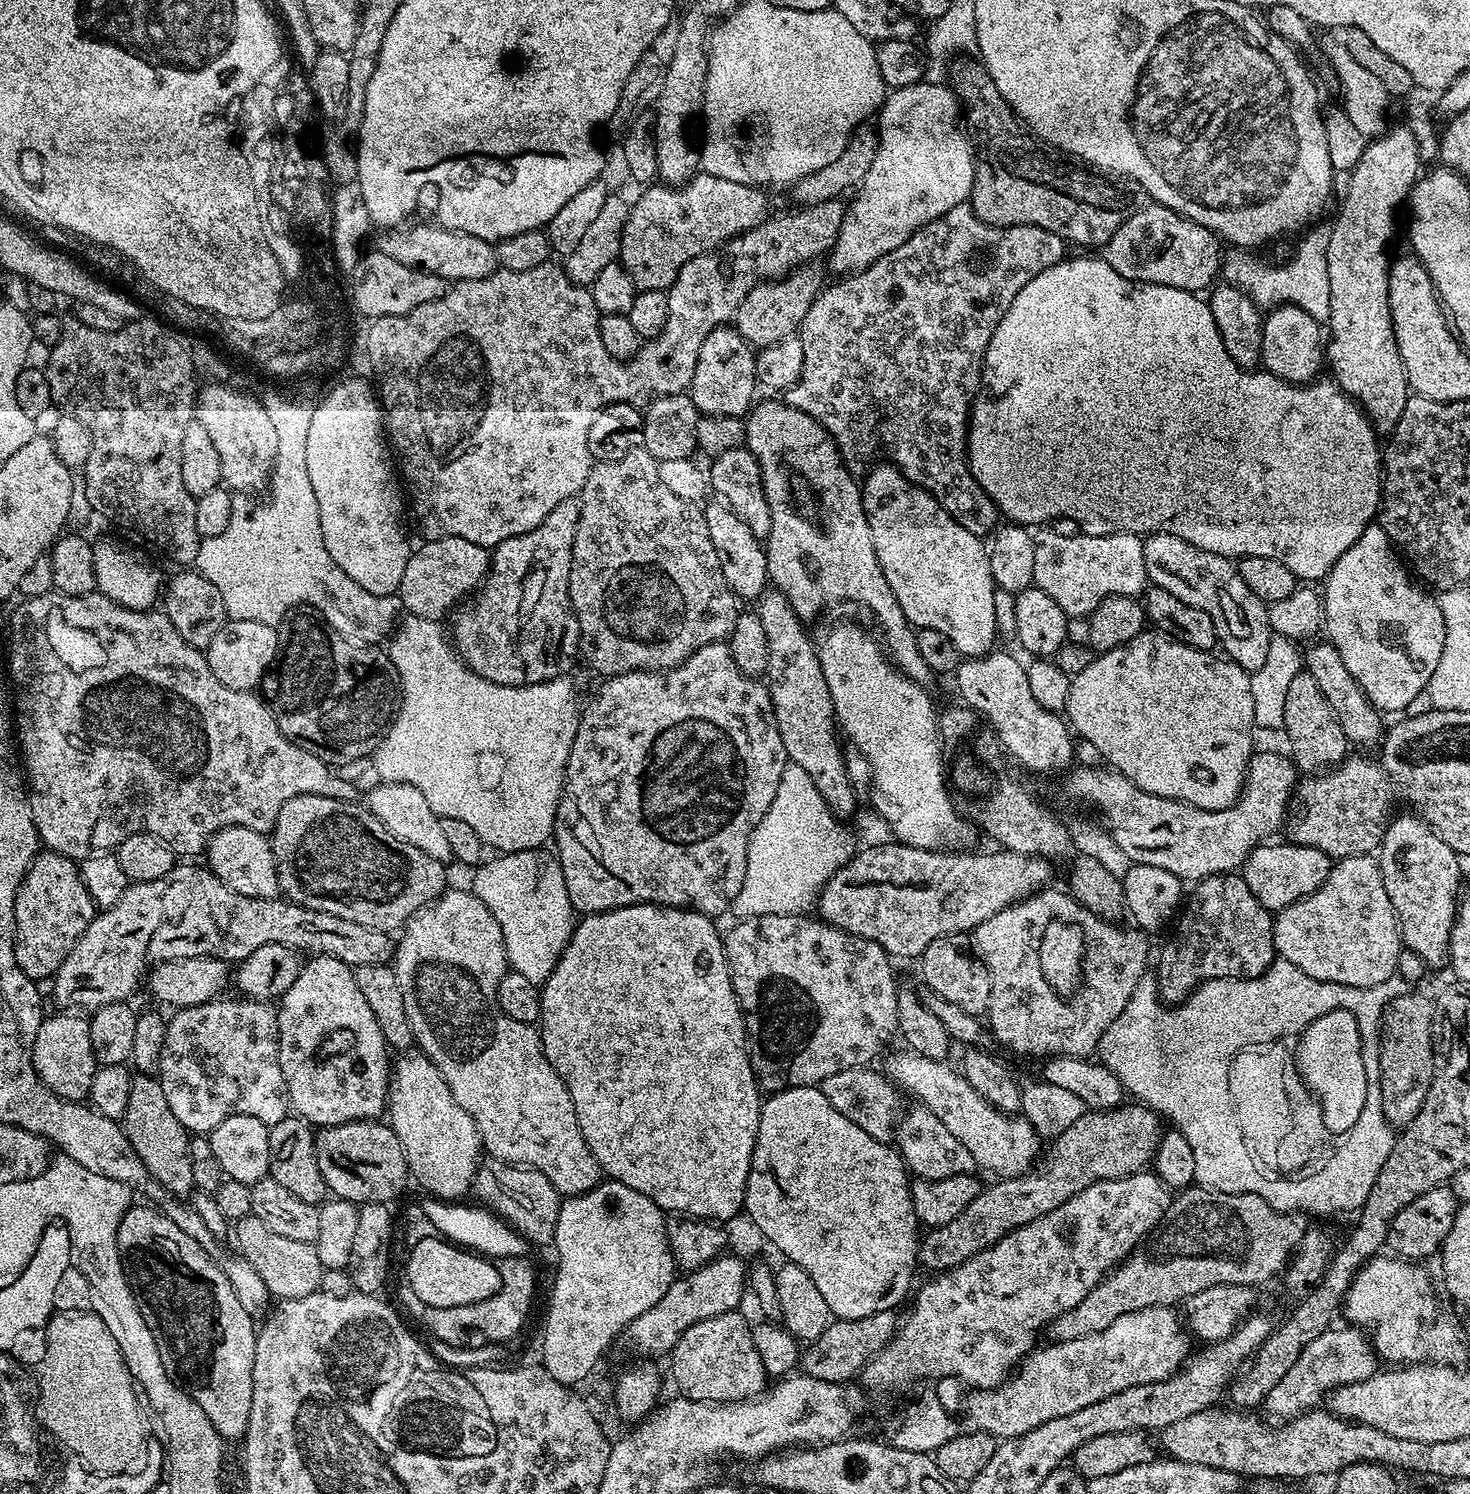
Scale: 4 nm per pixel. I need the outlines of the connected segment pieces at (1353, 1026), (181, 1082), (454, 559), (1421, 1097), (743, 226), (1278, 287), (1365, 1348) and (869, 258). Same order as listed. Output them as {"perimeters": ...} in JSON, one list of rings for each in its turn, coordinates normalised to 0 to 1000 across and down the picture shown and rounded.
{"perimeters":[[[[916,676],[898,679],[882,694],[880,714],[886,726],[895,736],[904,760],[916,760],[928,743],[931,734],[931,722],[927,710],[926,693],[922,681]]],[[[148,668],[139,672],[120,675],[114,683],[114,689],[112,699],[109,703],[107,722],[118,748],[124,751],[131,759],[143,759],[154,748],[169,747],[183,754],[192,751],[197,746],[196,725],[192,722],[192,714],[189,708],[190,695],[189,695],[188,675],[184,671],[163,668],[152,669]]],[[[308,359],[291,361],[284,369],[282,367],[276,376],[276,384],[273,384],[271,394],[274,409],[279,412],[299,416],[299,412],[304,413],[316,400],[323,397],[333,382],[333,367]]],[[[960,663],[948,668],[939,683],[939,732],[940,743],[945,752],[957,754],[967,743],[973,724],[976,722],[974,682],[977,675],[975,667]]],[[[480,114],[471,118],[467,123],[455,124],[451,122],[444,122],[439,125],[438,129],[432,135],[429,135],[427,145],[422,157],[421,176],[431,186],[433,193],[441,195],[451,195],[456,193],[461,186],[461,181],[469,175],[469,173],[475,173],[478,169],[489,167],[490,164],[499,158],[504,158],[523,147],[522,134],[516,125],[510,123],[497,122],[494,119],[484,118]]],[[[895,153],[886,156],[887,161],[880,167],[879,172],[874,177],[862,177],[860,174],[854,174],[851,168],[838,167],[831,174],[832,189],[848,197],[858,207],[885,206],[899,218],[903,218],[905,213],[905,181],[902,181],[904,153]]],[[[922,888],[917,889],[904,888],[903,892],[897,893],[872,920],[867,930],[860,936],[859,944],[863,944],[865,948],[878,949],[889,943],[895,937],[900,938],[909,929],[912,929],[921,925],[927,925],[932,922],[937,917],[937,908],[936,903],[932,899],[930,894],[927,894],[926,890]]],[[[625,55],[607,59],[602,64],[597,76],[599,83],[597,82],[595,108],[592,108],[589,119],[582,127],[579,132],[580,137],[578,134],[570,158],[565,167],[566,179],[571,182],[569,183],[579,183],[584,182],[586,179],[590,179],[605,167],[611,167],[611,165],[614,165],[614,162],[616,162],[627,151],[649,141],[661,132],[664,105],[658,90],[652,82],[650,72],[652,73],[650,62],[644,56]]]]}

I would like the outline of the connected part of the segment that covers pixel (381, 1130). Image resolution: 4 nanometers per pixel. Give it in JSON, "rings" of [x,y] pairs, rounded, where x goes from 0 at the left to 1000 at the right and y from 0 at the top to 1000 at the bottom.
{"rings":[[[239,750],[227,755],[215,758],[216,783],[222,788],[227,801],[237,803],[241,807],[264,806],[279,793],[279,785],[273,764],[268,759],[266,752],[254,750]]]}

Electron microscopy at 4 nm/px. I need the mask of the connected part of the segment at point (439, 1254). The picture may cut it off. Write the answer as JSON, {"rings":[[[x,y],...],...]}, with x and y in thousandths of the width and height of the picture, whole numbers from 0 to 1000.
{"rings":[[[293,826],[279,835],[276,858],[293,874],[320,874],[333,869],[340,863],[340,849],[334,843]]]}

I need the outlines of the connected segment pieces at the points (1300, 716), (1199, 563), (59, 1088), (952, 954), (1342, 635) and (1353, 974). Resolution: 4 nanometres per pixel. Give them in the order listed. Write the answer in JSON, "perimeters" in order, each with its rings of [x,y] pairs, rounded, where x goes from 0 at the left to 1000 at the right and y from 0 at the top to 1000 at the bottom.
{"perimeters":[[[[888,448],[882,450],[878,456],[878,462],[875,462],[872,490],[876,492],[876,498],[879,500],[878,505],[881,511],[887,515],[901,515],[908,513],[918,502],[918,496],[915,493],[907,475],[902,470],[899,462],[897,462],[897,456],[894,456],[894,454]]],[[[784,356],[778,359],[781,388],[787,394],[796,395],[809,406],[823,411],[832,438],[850,451],[859,448],[867,425],[863,416],[863,405],[845,390],[843,380],[836,373],[823,371],[799,357]]],[[[38,679],[28,682],[26,692],[22,701],[22,713],[26,722],[37,734],[44,736],[57,738],[61,736],[60,730],[64,724],[66,716],[65,706],[61,700],[61,687],[54,679]]],[[[655,626],[635,628],[635,631],[633,631],[633,633],[630,633],[629,638],[624,641],[624,645],[633,666],[640,667],[644,671],[657,676],[657,679],[667,681],[672,677],[673,652],[657,629],[656,633],[656,629]]],[[[936,349],[931,351],[929,355],[927,355],[927,357],[924,357],[924,361],[910,373],[910,376],[907,376],[907,379],[904,382],[899,391],[899,398],[901,400],[900,422],[902,424],[902,426],[903,423],[903,428],[910,435],[910,438],[913,438],[913,443],[916,443],[916,448],[918,448],[918,451],[921,451],[921,456],[928,463],[929,467],[933,471],[933,473],[941,478],[952,476],[952,477],[954,477],[959,473],[959,470],[962,470],[965,466],[969,465],[973,454],[976,451],[976,448],[978,446],[978,440],[981,440],[981,432],[984,432],[984,416],[981,414],[979,401],[976,398],[971,399],[968,395],[969,396],[961,388],[959,381],[954,377],[947,361],[943,357],[943,355],[940,355],[938,350]]],[[[931,572],[909,576],[902,590],[899,590],[897,596],[867,611],[865,616],[865,632],[870,642],[883,647],[886,652],[891,652],[891,655],[897,655],[899,657],[935,661],[950,653],[951,639],[954,637],[952,620],[950,618],[948,606],[940,590],[938,575]]]]}

